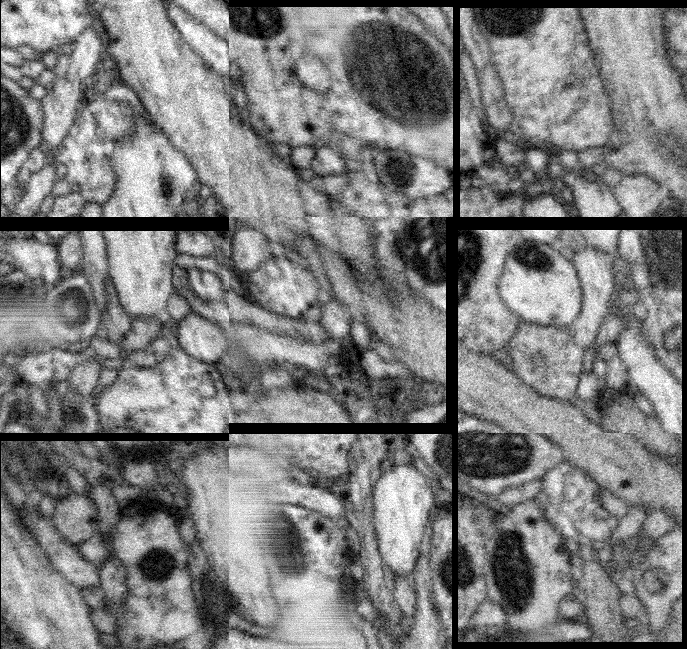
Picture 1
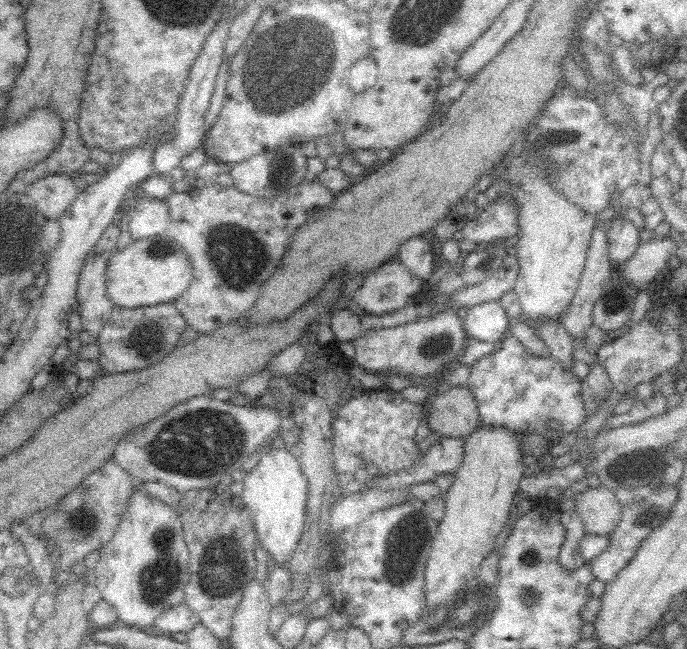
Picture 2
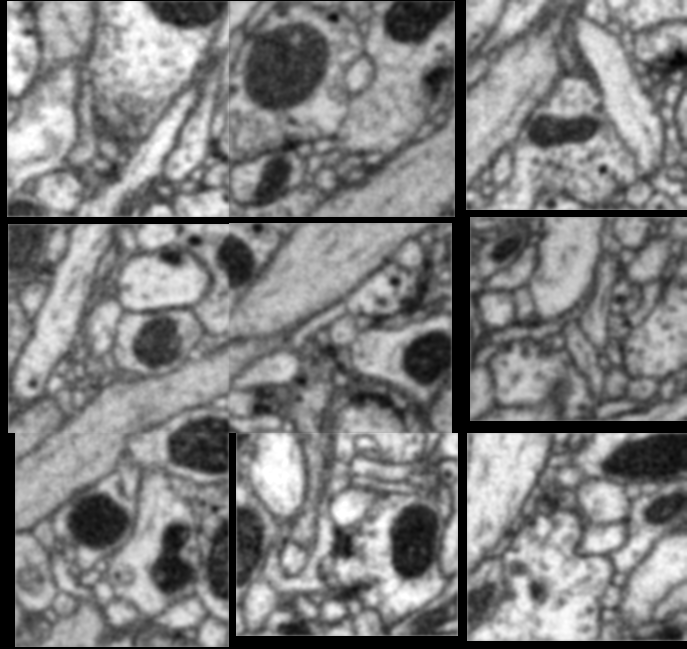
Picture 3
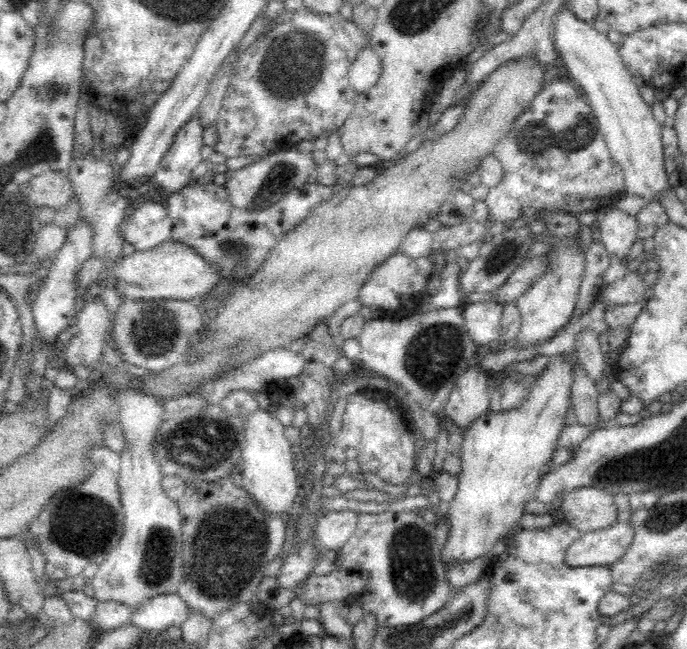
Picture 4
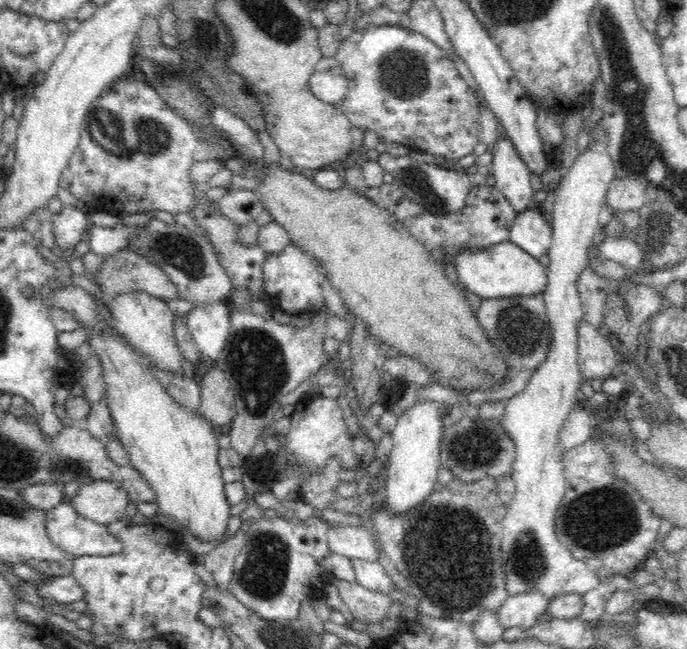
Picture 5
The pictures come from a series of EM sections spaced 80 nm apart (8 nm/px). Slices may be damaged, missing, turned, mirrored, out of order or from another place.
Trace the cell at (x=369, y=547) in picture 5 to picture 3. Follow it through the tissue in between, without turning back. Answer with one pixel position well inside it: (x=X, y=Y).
(x=346, y=507)

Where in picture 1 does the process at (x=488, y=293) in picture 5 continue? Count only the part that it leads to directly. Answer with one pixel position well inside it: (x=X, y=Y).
(x=535, y=282)

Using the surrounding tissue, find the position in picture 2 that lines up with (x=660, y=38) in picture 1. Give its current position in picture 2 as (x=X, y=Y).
(x=26, y=43)

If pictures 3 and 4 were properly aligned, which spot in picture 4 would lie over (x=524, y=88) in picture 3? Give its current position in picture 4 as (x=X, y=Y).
(x=517, y=95)

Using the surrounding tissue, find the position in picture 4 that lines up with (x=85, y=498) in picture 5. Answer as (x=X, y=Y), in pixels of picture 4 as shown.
(x=602, y=505)

